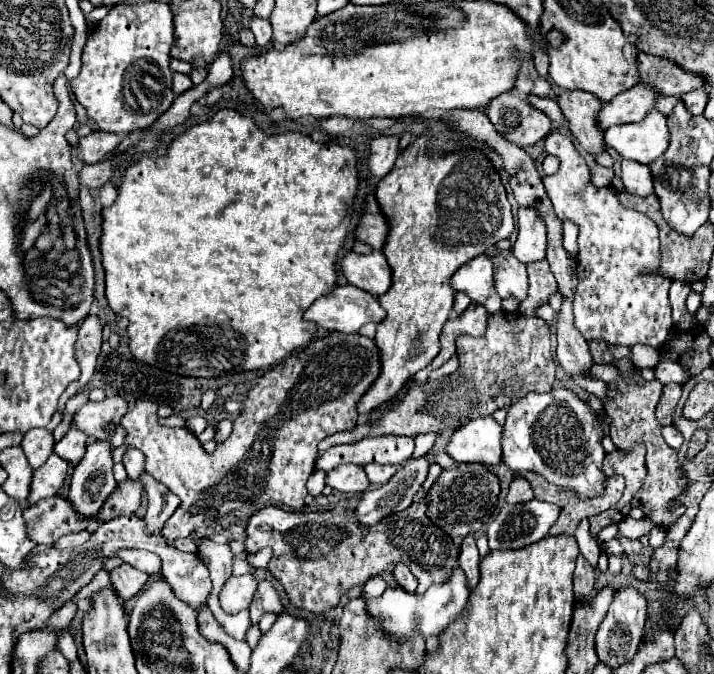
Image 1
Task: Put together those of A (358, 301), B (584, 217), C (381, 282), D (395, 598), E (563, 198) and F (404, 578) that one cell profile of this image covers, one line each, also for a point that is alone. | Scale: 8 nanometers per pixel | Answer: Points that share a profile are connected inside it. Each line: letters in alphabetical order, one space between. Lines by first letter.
A
B E
C
D
F

